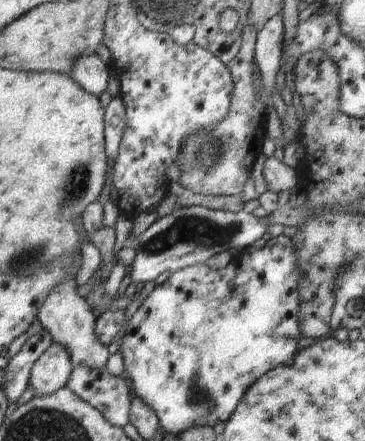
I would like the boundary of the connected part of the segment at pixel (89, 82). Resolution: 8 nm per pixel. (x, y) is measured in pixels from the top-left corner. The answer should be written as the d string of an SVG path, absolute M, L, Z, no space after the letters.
M95 53L74 59L70 76L88 94L99 99L108 88L110 73L110 66Z

